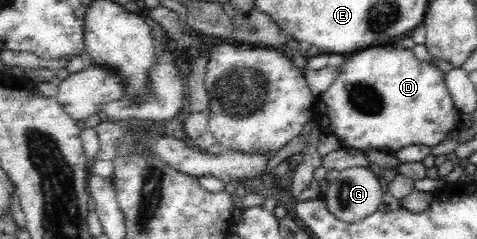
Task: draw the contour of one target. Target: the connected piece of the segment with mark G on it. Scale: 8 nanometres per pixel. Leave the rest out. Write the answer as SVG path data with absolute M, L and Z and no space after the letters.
M351 166L341 170L338 176L328 181L327 190L322 194L326 207L342 221L354 222L378 211L382 202L382 186L378 176L368 167Z

